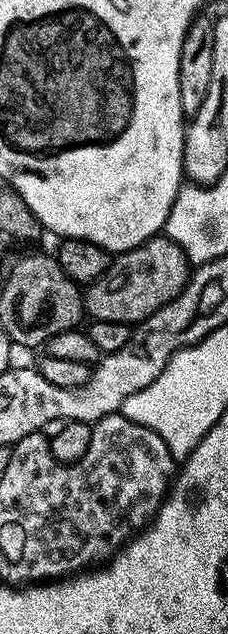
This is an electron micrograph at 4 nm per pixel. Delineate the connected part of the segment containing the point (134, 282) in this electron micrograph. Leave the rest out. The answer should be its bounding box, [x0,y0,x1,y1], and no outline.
[85,235,191,326]

